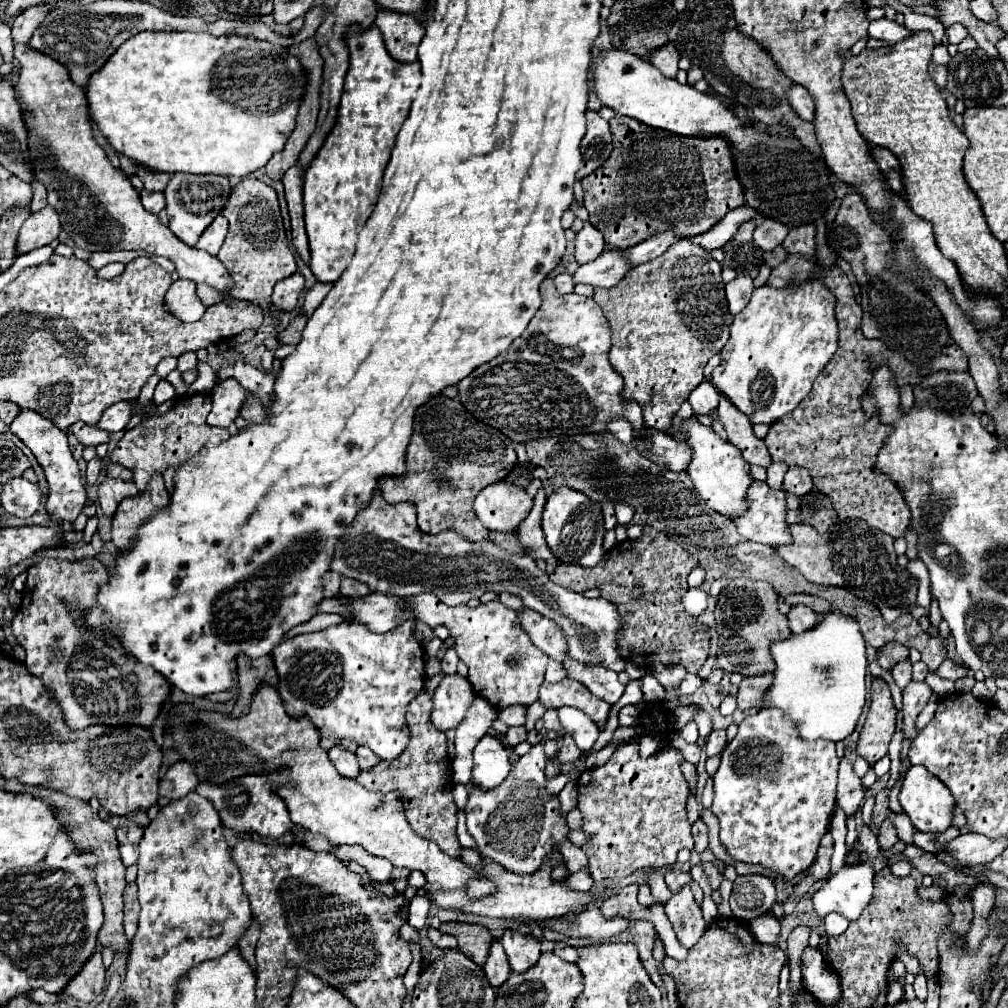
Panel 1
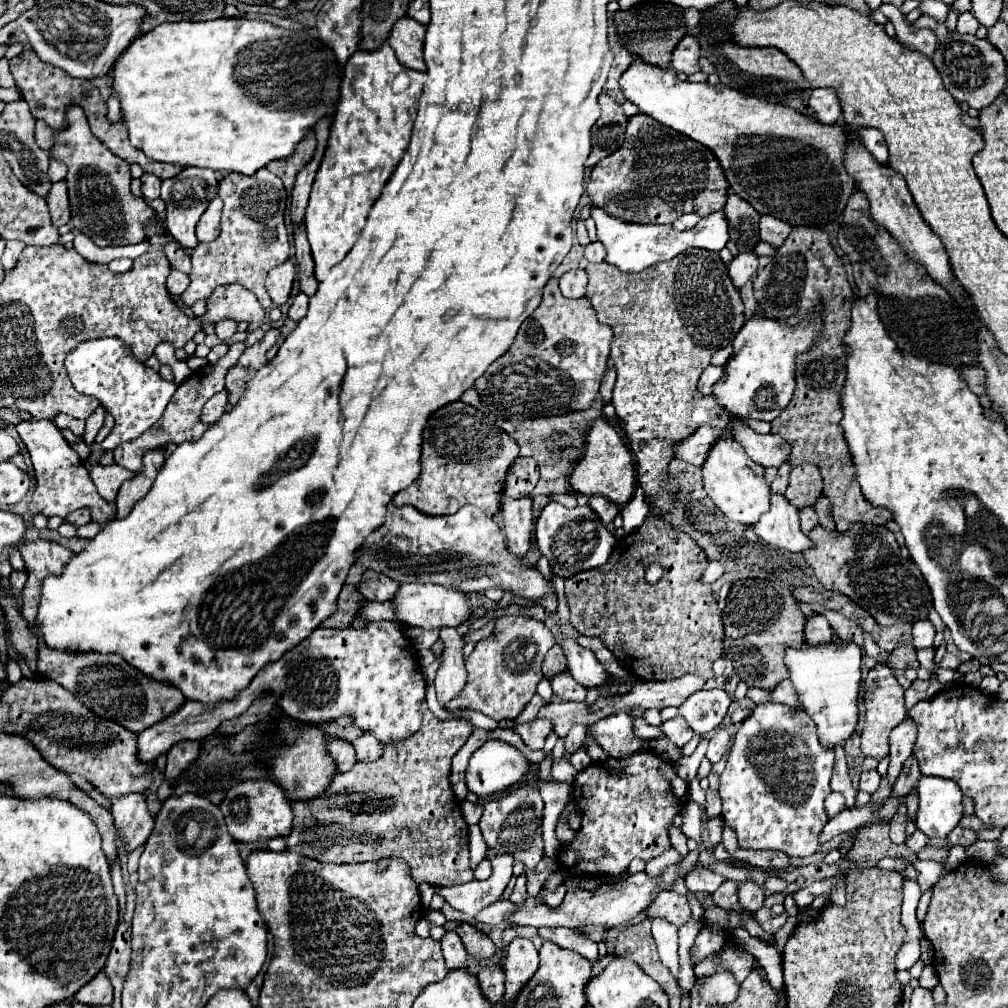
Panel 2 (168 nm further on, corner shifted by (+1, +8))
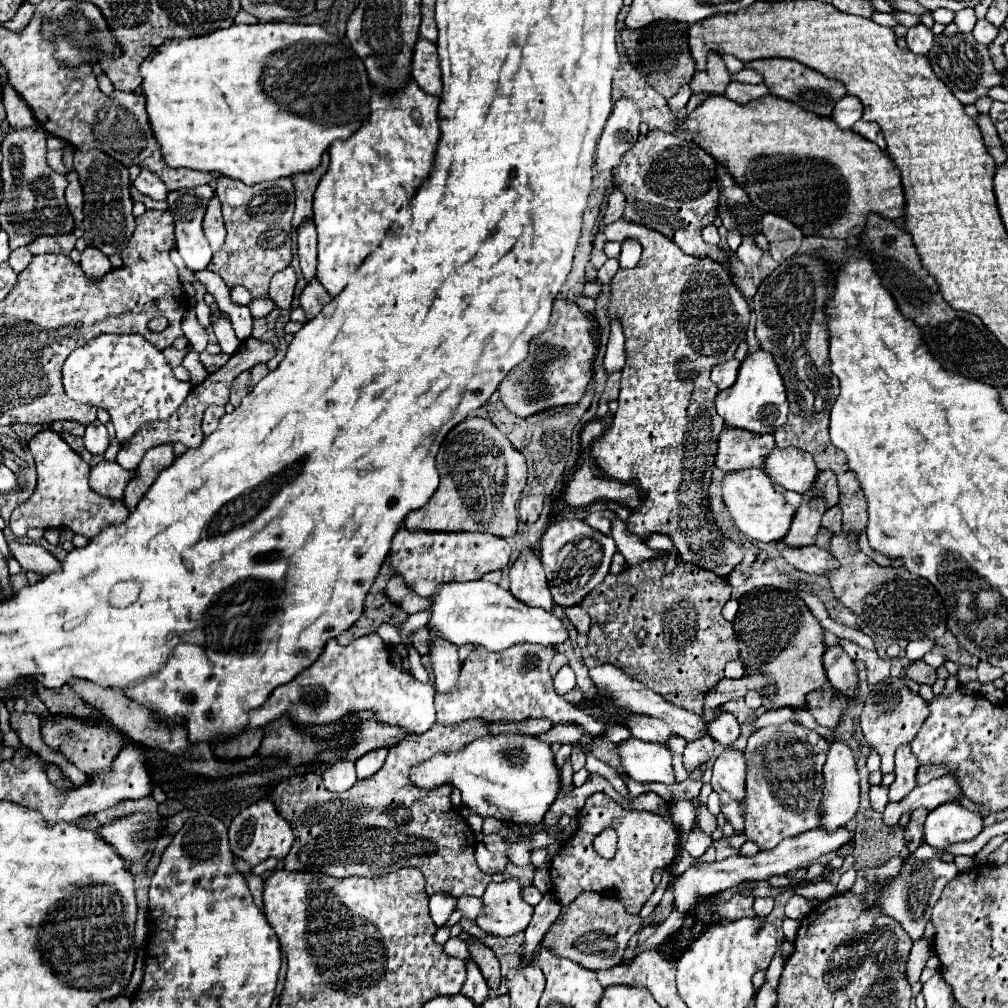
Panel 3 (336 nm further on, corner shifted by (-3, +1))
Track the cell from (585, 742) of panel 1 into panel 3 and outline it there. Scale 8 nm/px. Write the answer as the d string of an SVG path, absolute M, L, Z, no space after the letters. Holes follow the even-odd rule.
M627 738L617 744L617 754L623 770L635 782L675 784L671 752L665 744L649 744L645 740Z

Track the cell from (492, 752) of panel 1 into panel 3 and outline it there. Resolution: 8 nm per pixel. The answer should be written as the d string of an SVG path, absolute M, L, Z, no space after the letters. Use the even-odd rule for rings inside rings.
M499 734L499 736L483 736L471 744L467 744L461 752L455 754L437 754L429 758L425 764L417 764L411 770L411 780L419 788L435 788L439 784L453 784L463 794L463 804L471 808L471 812L481 814L483 818L493 816L511 824L539 824L547 812L547 808L557 798L559 788L559 770L553 760L553 752L549 744L527 736L527 734Z

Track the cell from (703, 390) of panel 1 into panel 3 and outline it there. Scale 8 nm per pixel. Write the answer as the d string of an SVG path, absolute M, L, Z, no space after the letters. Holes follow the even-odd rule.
M735 358L717 364L717 366L711 370L711 382L713 382L719 390L725 390L725 388L733 386L733 382L737 380L739 364L741 364L741 362L735 360Z

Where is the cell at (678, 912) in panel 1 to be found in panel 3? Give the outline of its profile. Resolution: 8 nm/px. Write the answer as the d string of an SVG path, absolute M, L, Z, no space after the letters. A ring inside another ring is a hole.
M583 892L581 896L577 896L577 900L573 900L569 904L563 920L553 930L549 930L545 944L549 948L553 948L559 956L565 956L565 958L589 968L589 970L601 970L601 968L605 970L605 968L611 968L621 962L623 950L633 934L637 934L645 926L657 928L659 924L665 922L665 918L671 912L673 912L671 894L663 896L663 900L653 910L651 922L647 922L639 914L629 914L619 900L611 900L611 898L601 896L597 892Z

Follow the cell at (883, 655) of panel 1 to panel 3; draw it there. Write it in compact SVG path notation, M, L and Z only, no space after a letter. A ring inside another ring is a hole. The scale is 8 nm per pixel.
M915 660L907 666L905 676L915 680L917 684L933 684L937 680L937 672L933 668L929 668L929 664L925 664L923 660Z

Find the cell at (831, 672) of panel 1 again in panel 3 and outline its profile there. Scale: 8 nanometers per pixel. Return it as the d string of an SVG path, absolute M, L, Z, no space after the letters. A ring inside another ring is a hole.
M843 740L831 742L831 748L827 752L827 762L823 766L823 776L825 776L825 794L823 794L823 802L821 802L821 810L823 810L821 828L837 830L837 828L845 826L859 808L859 776L857 776L853 752L847 742L843 742Z

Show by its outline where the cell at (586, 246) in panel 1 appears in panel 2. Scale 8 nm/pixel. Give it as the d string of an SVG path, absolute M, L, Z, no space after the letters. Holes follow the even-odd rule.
M599 241L585 247L585 259L589 263L603 263L605 261L605 255L607 255L607 251L605 251L605 247Z

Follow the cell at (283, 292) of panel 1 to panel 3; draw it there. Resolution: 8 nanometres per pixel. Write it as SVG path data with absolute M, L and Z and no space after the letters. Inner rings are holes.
M289 266L289 268L285 268L273 276L269 296L277 308L289 310L291 300L293 300L293 290L295 290L295 270Z

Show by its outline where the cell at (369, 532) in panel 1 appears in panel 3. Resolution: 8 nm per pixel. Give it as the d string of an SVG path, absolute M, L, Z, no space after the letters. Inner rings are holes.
M403 526L391 540L389 568L399 574L405 584L419 592L419 596L431 596L441 582L465 582L481 580L483 568L505 568L509 564L509 544L489 532L425 532L405 530Z

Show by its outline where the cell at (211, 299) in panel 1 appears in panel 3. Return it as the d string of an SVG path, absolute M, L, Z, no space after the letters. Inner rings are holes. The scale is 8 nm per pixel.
M217 176L215 194L223 204L227 238L221 250L213 254L207 268L219 274L229 288L245 286L253 298L267 296L273 274L291 264L291 218L295 210L291 178L245 186L239 180Z

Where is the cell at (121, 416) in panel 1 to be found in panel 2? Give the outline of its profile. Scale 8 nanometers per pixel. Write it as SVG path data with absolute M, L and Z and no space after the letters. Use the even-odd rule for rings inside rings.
M97 407L87 419L85 419L85 435L83 435L83 439L85 439L85 443L91 447L91 443L95 441L95 435L99 433L99 429L101 429L101 425L103 425L103 417L105 417L105 409L101 409L101 407Z

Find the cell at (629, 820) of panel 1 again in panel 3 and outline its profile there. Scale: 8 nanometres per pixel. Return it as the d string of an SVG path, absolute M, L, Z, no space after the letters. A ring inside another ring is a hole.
M595 792L587 798L583 810L579 812L579 830L561 846L549 866L555 898L561 904L569 904L581 892L605 892L611 888L619 890L623 906L631 914L637 914L655 890L651 882L653 872L669 866L677 856L677 840L677 828L673 824L667 824L661 816L645 810L625 810L605 792ZM605 828L613 828L619 838L617 852L611 860L601 858L591 846L595 834Z

